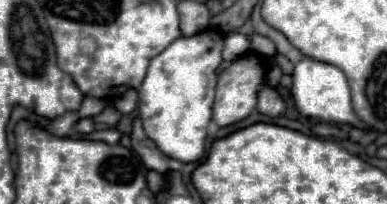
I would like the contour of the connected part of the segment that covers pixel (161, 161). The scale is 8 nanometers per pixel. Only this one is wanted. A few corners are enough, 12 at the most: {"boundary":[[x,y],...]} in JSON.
{"boundary":[[140,118],[134,120],[130,136],[148,170],[166,176],[168,156],[156,144],[144,134]]}

